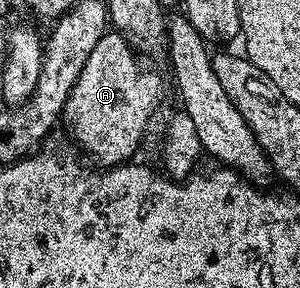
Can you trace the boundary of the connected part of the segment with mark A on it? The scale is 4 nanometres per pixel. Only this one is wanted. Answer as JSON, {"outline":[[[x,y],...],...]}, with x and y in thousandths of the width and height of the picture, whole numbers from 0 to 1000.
{"outline":[[[343,115],[207,375],[223,455],[287,514],[293,542],[330,559],[330,576],[403,573],[443,549],[433,542],[457,524],[487,427],[540,337],[537,260],[483,240],[460,208],[447,160],[403,115]]]}

